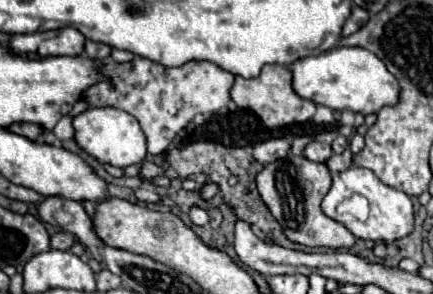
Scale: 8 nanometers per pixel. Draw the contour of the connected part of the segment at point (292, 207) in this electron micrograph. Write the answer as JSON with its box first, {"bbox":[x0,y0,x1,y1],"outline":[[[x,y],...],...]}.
{"bbox":[257,154,355,248],"outline":[[[289,154],[281,160],[267,164],[257,174],[257,190],[271,210],[283,234],[297,244],[309,248],[351,248],[355,244],[355,236],[339,222],[331,220],[321,210],[321,200],[331,188],[331,176],[325,164],[311,162],[305,156]]]}

